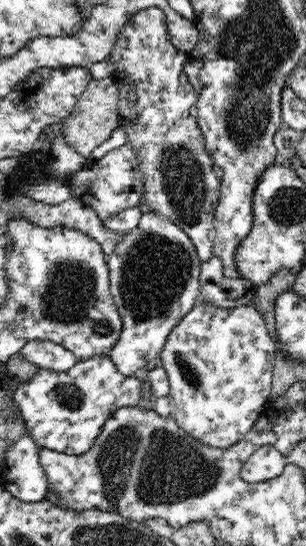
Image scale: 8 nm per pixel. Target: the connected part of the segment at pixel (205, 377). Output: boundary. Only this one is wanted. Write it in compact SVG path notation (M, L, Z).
M198 300L181 322L173 328L160 352L163 369L169 379L169 395L176 410L177 424L201 444L213 448L231 448L257 424L269 401L276 359L277 342L269 335L263 315L251 304L238 307L219 307Z

